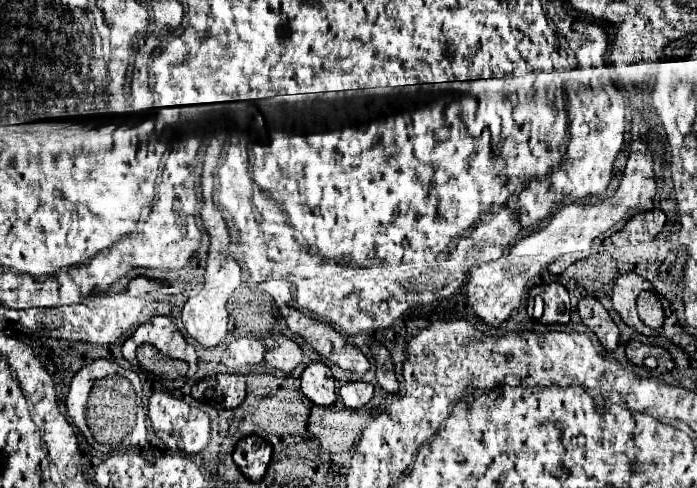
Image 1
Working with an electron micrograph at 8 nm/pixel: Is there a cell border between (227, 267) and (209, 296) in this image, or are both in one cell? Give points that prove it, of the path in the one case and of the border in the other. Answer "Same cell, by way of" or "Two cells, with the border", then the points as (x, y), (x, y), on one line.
Same cell, by way of (227, 284)

